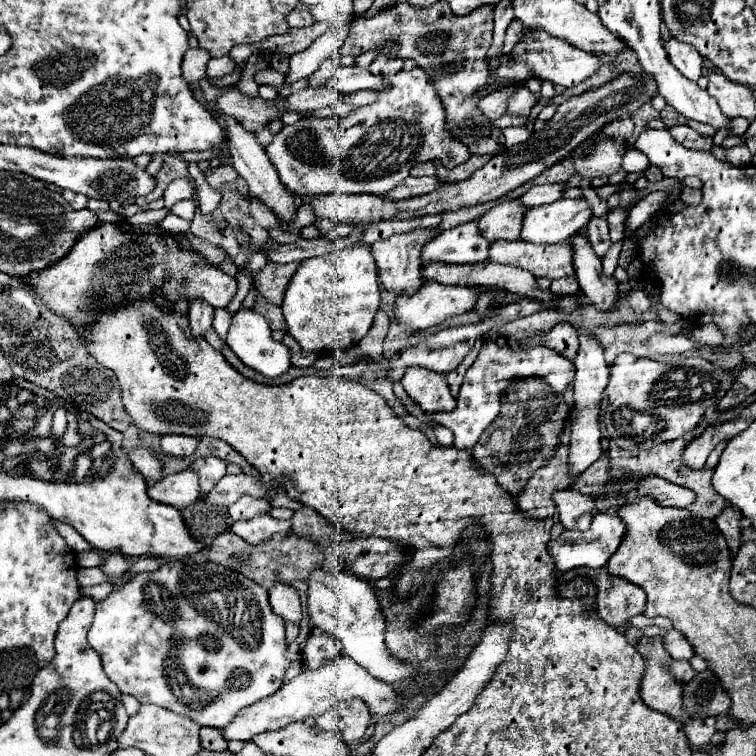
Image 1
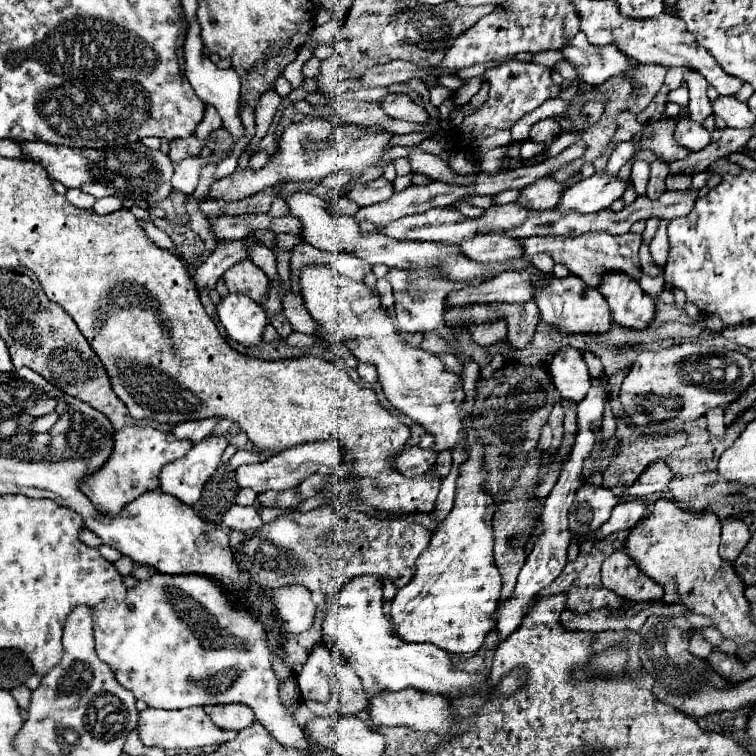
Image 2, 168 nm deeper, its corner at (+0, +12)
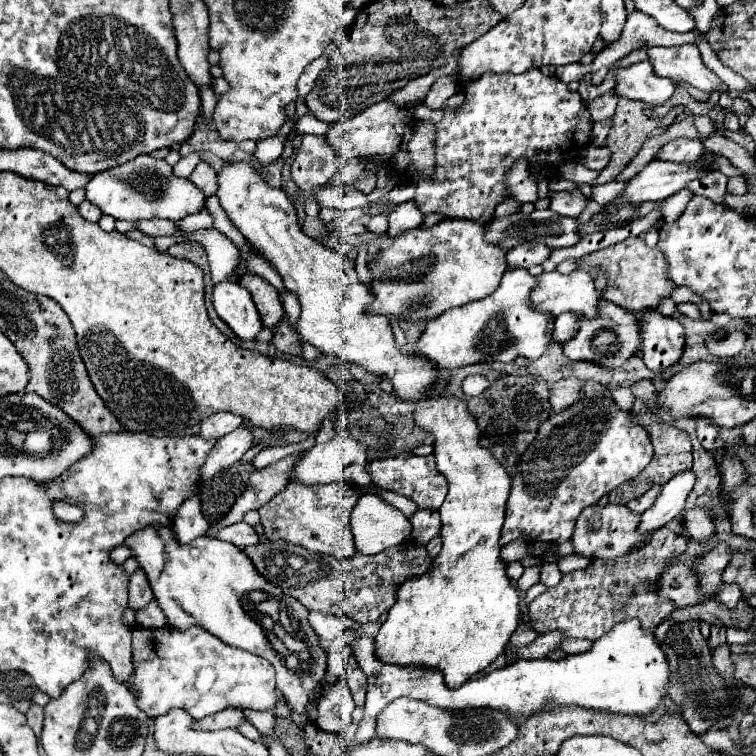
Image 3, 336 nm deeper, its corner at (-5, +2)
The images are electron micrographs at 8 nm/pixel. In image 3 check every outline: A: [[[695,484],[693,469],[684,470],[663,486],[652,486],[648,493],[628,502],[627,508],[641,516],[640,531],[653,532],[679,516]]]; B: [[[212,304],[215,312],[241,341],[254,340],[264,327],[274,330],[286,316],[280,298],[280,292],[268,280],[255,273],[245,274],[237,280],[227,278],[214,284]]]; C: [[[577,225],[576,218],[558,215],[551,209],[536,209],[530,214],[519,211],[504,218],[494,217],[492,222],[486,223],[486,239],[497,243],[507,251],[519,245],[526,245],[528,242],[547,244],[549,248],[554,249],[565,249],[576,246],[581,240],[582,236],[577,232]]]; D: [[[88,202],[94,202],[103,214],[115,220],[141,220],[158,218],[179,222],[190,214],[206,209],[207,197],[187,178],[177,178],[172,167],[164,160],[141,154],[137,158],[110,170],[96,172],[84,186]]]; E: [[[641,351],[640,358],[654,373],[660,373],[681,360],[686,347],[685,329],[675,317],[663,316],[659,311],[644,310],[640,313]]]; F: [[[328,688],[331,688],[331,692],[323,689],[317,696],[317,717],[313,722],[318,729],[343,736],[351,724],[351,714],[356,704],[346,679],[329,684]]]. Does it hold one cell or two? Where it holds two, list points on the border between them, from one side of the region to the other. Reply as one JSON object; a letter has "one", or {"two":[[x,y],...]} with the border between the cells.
{"A":{"two":[[661,486],[653,503],[640,515]]},"B":{"two":[[239,279],[238,281],[248,289],[263,327]]},"C":"one","D":"one","E":"one","F":"one"}

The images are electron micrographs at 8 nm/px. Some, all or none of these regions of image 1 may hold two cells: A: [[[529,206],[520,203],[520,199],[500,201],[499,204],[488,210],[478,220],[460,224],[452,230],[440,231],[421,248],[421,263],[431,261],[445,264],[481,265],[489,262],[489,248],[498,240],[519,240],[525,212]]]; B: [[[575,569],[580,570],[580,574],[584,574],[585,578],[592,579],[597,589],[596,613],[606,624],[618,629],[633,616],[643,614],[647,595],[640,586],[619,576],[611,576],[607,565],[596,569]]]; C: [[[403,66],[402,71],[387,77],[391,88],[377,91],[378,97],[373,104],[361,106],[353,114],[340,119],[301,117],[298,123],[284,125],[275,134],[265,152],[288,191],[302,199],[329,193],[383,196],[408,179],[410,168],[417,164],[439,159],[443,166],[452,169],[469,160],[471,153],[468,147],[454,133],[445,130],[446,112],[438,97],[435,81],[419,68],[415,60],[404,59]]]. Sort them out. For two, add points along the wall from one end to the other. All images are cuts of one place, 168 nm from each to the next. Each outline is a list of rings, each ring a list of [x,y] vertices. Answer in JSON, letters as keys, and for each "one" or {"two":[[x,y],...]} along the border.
{"A":{"two":[[478,220],[476,226],[480,234],[492,242]]},"B":"one","C":"one"}

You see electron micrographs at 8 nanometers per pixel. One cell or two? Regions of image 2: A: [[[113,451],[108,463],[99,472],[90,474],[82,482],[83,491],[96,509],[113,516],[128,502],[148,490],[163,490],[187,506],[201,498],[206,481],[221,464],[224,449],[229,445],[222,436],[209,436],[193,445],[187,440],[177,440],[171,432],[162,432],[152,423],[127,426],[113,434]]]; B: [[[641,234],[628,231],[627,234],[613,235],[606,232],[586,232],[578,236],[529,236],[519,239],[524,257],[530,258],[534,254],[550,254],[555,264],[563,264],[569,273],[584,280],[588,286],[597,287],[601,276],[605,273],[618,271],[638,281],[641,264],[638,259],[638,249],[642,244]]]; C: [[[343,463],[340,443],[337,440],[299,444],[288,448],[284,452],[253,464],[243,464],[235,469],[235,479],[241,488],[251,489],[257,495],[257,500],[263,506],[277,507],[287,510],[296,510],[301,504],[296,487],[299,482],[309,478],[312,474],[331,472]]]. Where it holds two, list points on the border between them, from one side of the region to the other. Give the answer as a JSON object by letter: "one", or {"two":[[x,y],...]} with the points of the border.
{"A":{"two":[[193,445],[181,457],[168,463],[159,472],[159,488]]},"B":"one","C":{"two":[[294,487],[281,491],[264,491],[257,495]]}}

